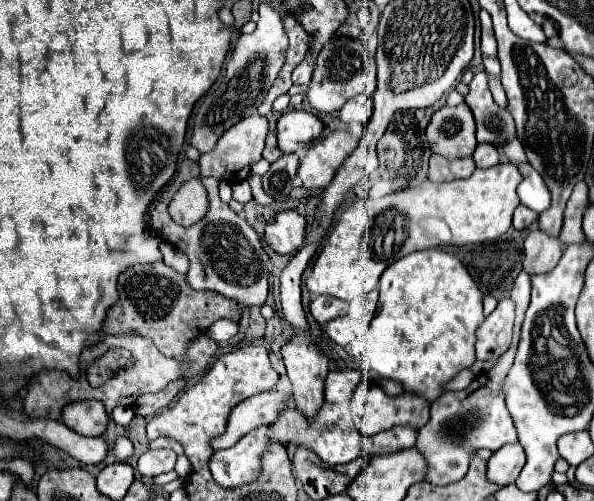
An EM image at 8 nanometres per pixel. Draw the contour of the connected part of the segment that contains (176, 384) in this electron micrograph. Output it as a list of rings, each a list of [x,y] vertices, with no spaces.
[[[176,380],[169,383],[164,390],[156,392],[156,394],[152,394],[148,398],[138,398],[136,406],[134,406],[134,412],[140,414],[140,416],[146,416],[146,418],[158,414],[158,410],[166,408],[184,386],[186,386],[186,380]]]

